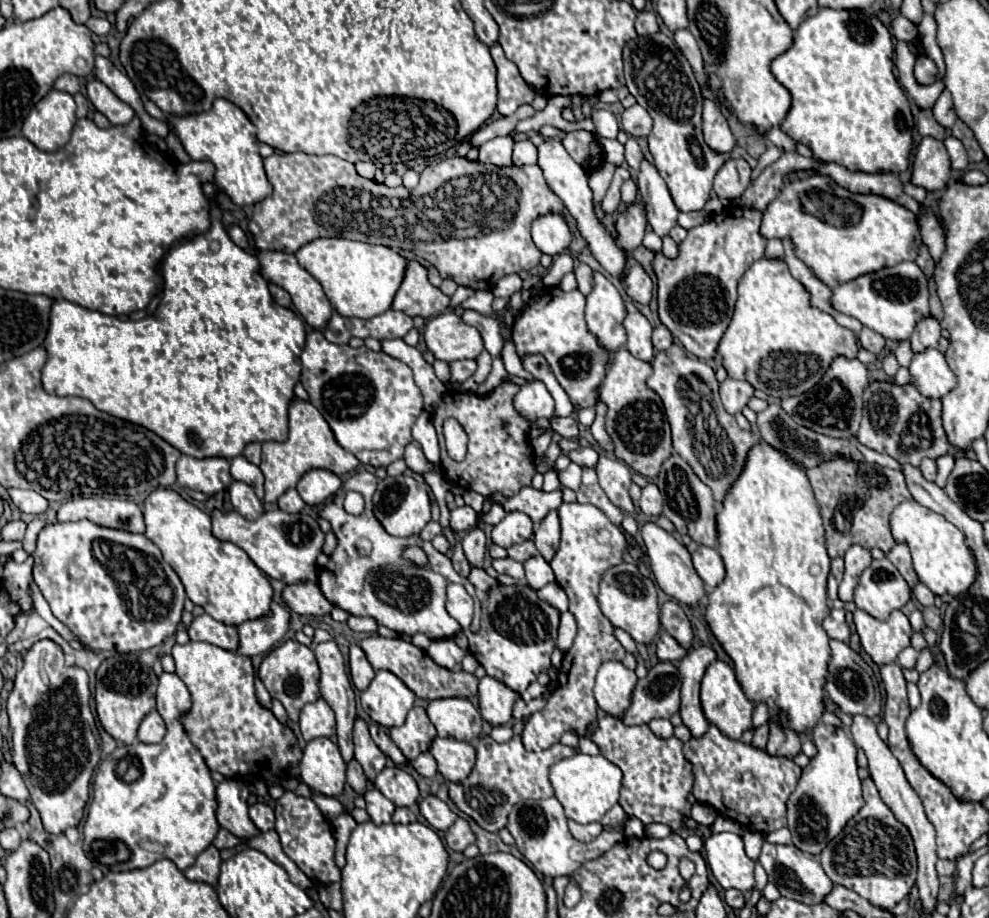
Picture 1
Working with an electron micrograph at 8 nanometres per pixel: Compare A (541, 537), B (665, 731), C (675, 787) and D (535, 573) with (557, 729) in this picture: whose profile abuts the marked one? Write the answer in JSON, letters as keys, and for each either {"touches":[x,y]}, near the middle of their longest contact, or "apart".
{"A":{"touches":[560,534]},"B":"apart","C":{"touches":[593,724]},"D":{"touches":[552,570]}}

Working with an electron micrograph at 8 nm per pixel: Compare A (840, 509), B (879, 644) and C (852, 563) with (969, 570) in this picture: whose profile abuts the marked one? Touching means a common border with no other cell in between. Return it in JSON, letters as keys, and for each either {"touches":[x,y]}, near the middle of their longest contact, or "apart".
{"A":{"touches":[889,518]},"B":"apart","C":"apart"}

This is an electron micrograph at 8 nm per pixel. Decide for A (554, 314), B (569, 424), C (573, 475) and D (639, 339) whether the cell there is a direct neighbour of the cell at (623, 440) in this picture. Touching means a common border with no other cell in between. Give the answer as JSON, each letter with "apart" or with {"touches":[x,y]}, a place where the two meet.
{"A":{"touches":[601,382]},"B":"apart","C":"apart","D":{"touches":[635,356]}}

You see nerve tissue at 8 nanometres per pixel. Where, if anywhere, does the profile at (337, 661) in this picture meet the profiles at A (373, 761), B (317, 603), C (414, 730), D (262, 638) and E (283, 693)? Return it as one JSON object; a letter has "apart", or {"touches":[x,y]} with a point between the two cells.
{"A":{"touches":[352,738]},"B":"apart","C":"apart","D":"apart","E":{"touches":[319,671]}}

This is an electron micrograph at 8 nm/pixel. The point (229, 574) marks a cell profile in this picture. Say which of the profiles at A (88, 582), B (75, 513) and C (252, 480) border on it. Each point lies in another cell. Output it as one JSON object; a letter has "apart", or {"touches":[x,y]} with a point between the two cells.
{"A":{"touches":[167,563]},"B":{"touches":[143,518]},"C":"apart"}

